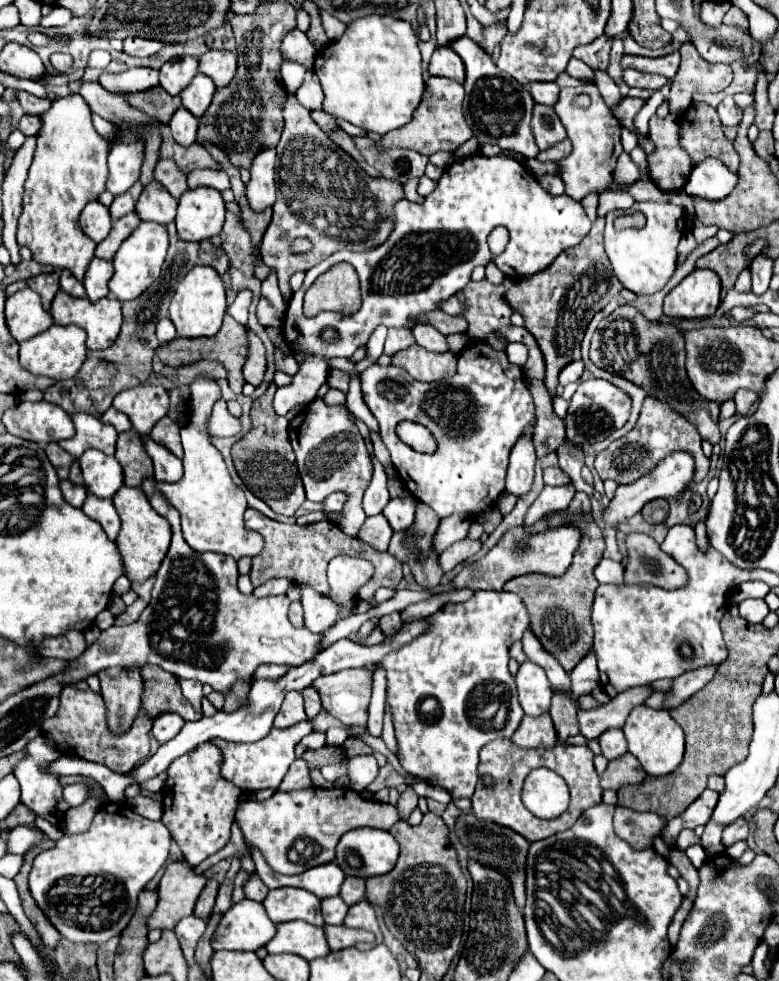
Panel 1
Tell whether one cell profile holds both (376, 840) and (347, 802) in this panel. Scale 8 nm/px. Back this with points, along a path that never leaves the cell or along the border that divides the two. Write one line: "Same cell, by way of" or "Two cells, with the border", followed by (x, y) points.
Two cells, with the border (334, 862), (337, 845), (347, 831), (363, 827), (390, 831)

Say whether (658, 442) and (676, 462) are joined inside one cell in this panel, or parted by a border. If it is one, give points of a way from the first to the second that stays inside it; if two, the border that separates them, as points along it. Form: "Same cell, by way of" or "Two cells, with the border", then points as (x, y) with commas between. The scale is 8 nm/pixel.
Two cells, with the border (638, 479), (649, 473), (667, 455), (674, 453), (676, 450), (688, 450), (696, 458), (696, 478), (694, 484)

